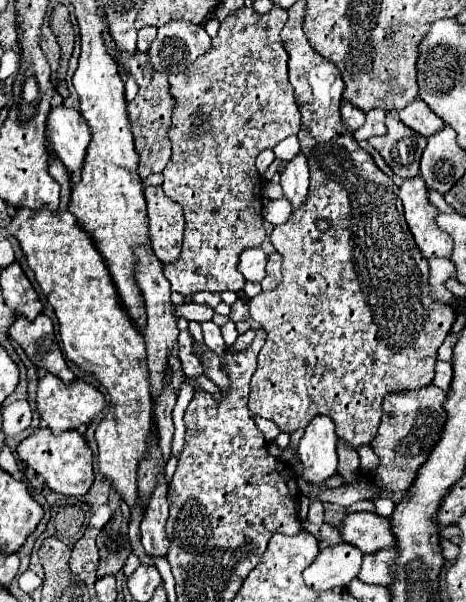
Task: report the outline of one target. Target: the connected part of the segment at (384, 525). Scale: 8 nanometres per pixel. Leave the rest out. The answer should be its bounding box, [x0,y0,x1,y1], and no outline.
[338,513,396,553]

